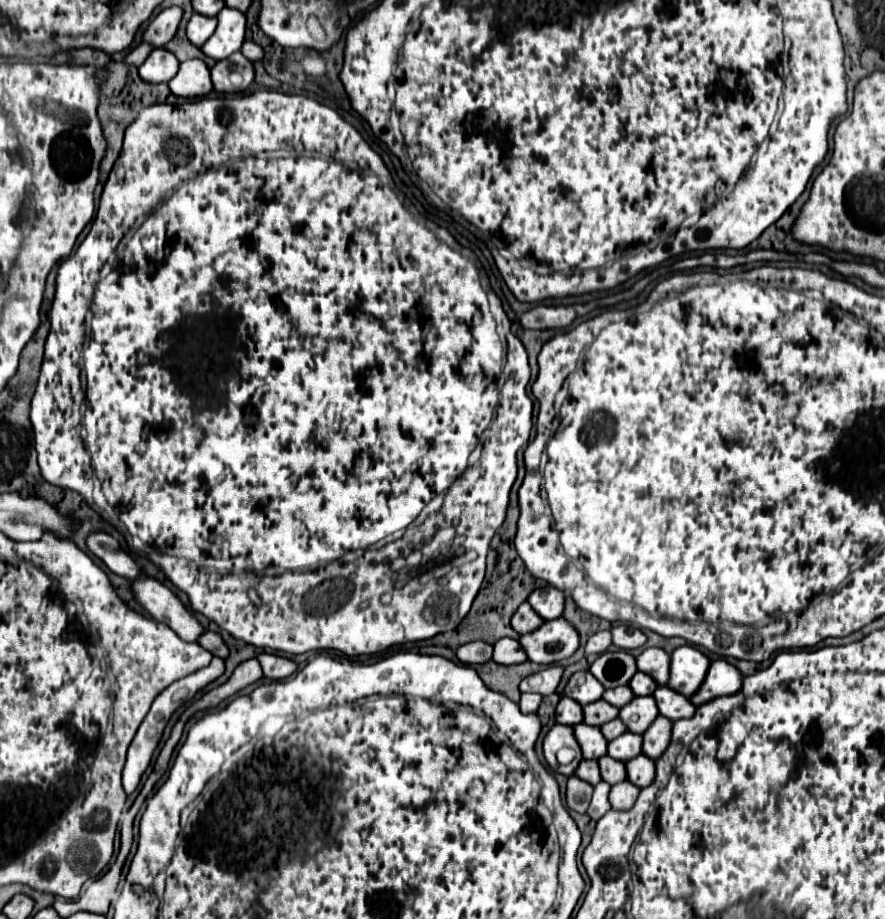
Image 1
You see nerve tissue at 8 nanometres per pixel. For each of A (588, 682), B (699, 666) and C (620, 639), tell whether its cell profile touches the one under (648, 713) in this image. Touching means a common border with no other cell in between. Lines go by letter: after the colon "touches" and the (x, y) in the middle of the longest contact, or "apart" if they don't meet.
A: apart
B: apart
C: apart

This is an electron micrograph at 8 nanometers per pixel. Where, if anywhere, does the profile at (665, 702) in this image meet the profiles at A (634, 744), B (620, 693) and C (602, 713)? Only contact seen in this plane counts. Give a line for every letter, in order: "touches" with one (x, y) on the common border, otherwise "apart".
A: apart
B: apart
C: apart

